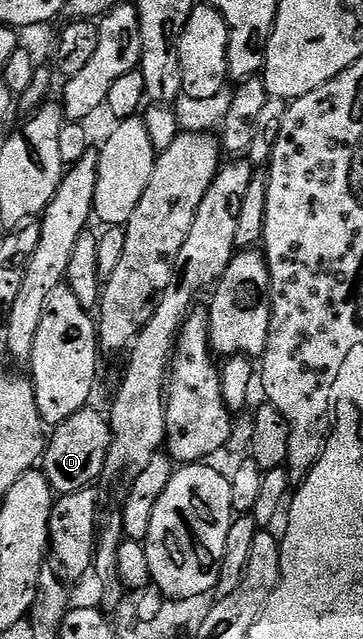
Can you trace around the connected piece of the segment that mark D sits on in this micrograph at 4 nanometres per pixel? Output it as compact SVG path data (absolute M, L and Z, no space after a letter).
M95 406L78 410L66 422L55 425L53 434L47 441L42 457L42 470L50 482L53 493L65 496L83 488L91 488L104 475L106 458L112 445L112 425Z

